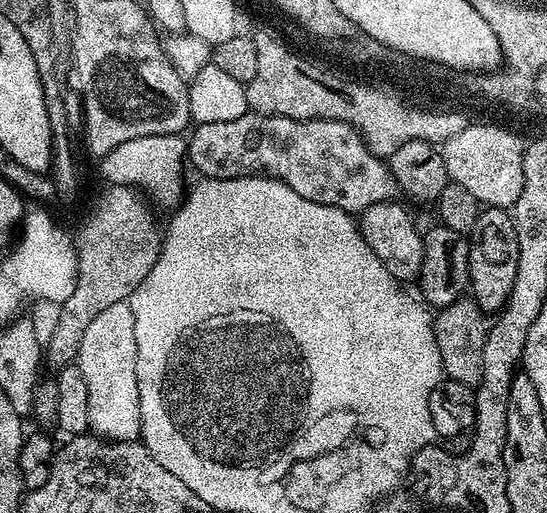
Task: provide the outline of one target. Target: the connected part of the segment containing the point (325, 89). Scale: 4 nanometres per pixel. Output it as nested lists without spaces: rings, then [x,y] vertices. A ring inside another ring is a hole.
[[[261,29],[258,35],[254,34],[252,40],[259,58],[255,77],[251,77],[245,88],[250,112],[292,119],[343,121],[359,131],[367,146],[382,157],[393,155],[395,149],[407,145],[407,141],[444,145],[451,137],[463,133],[465,126],[460,110],[424,111],[417,105],[403,107],[385,92],[345,82],[345,79],[327,73],[297,55],[289,55],[289,51],[274,42],[265,29]]]

